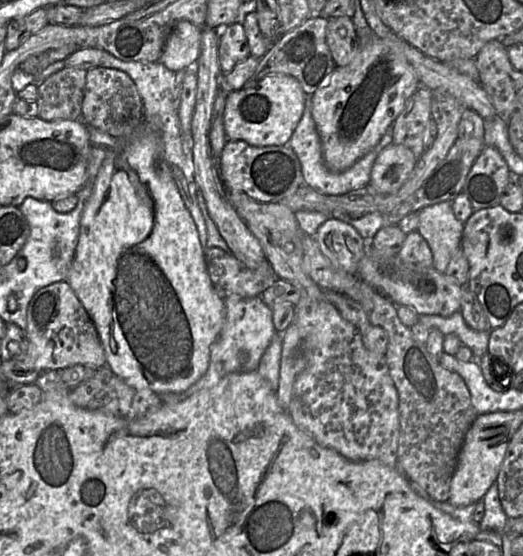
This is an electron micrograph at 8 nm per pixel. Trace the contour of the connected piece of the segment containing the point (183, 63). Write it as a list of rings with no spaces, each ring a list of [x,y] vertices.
[[[179,21],[168,36],[159,62],[173,72],[197,62],[201,49],[202,29],[189,21]]]

